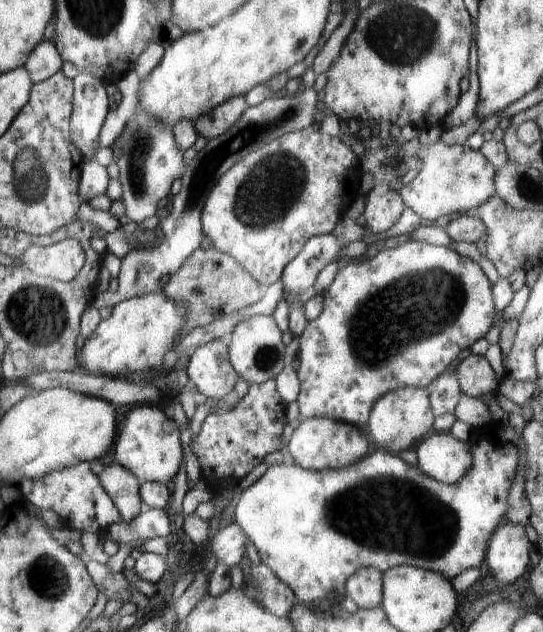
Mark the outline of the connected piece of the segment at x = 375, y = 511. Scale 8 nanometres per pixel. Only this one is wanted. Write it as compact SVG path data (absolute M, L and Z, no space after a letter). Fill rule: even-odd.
M497 422L489 423L486 427L476 430L468 443L470 445L470 452L472 452L472 468L470 468L470 472L466 474L465 478L452 485L438 482L436 479L424 474L418 465L410 465L400 459L398 455L381 451L377 451L368 457L366 456L357 464L350 464L346 468L330 468L318 471L302 468L302 466L296 463L292 464L292 466L286 466L284 463L274 464L268 467L258 481L254 482L252 486L248 486L242 492L242 496L240 496L240 500L238 500L236 508L234 508L234 517L232 519L248 534L248 538L256 546L262 562L272 570L273 574L278 577L278 580L281 580L292 589L294 596L296 596L300 603L312 604L312 602L318 602L318 600L324 600L324 604L330 604L331 606L342 603L346 597L346 579L361 568L372 567L380 572L384 572L389 568L400 565L412 565L416 568L438 572L446 580L452 580L460 572L464 572L464 570L469 568L480 568L482 565L483 559L486 557L484 554L488 548L490 537L494 534L497 526L500 526L500 523L506 520L508 493L516 477L520 460L518 436L510 422L508 425L502 425Z

